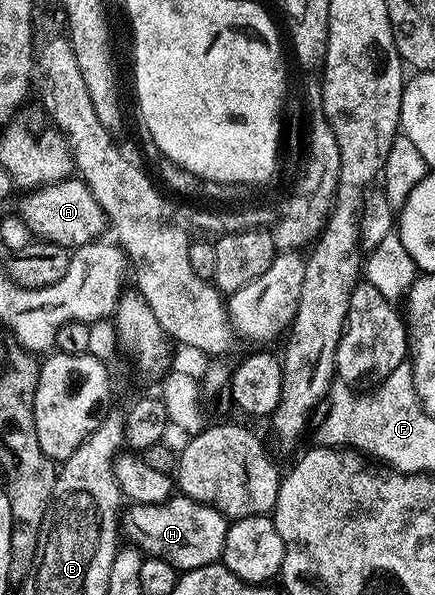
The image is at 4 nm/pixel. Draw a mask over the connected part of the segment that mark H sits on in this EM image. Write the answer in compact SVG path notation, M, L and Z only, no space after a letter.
M174 495L157 505L133 503L128 508L120 518L119 529L124 536L126 533L133 540L130 542L142 554L163 559L179 571L220 562L230 522L219 510L210 505L200 505L198 501L192 501L184 495Z

